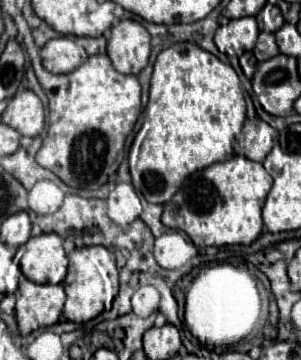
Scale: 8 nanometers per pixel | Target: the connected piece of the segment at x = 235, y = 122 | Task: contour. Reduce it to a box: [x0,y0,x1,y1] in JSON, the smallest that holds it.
[129,42,245,204]

